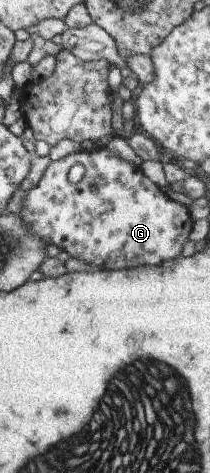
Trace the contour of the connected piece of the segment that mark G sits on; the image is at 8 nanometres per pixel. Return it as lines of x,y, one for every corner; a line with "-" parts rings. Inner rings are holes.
107,148
91,151
80,149
50,162
38,185
26,191
18,215
32,236
45,244
56,245
61,251
67,251
70,257
94,268
129,270
130,267
153,266
166,260
175,260
181,255
181,249
189,239
194,222
189,208
170,198
160,188
161,184
149,179
139,166
119,158
118,154
-
76,163
84,167
85,173
80,181
71,183
68,180
68,171

